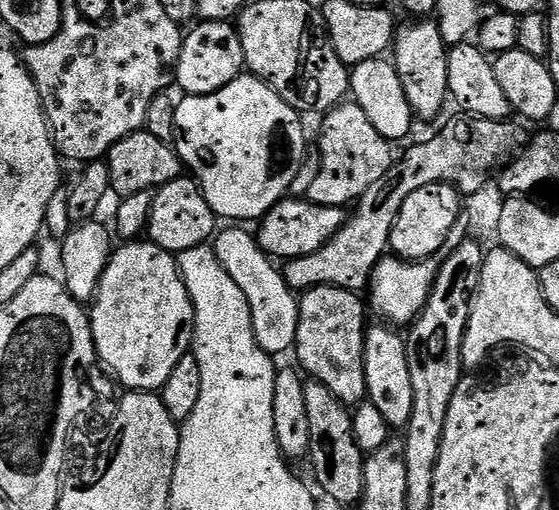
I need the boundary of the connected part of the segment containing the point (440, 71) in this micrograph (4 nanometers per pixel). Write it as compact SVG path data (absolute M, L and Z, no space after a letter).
M411 19L408 25L400 24L395 30L395 40L393 42L393 64L397 75L401 79L401 86L404 87L405 99L408 100L409 107L414 116L421 122L431 121L443 109L443 104L448 104L449 94L447 84L449 83L449 63L447 55L449 47L441 37L439 23L435 19Z

